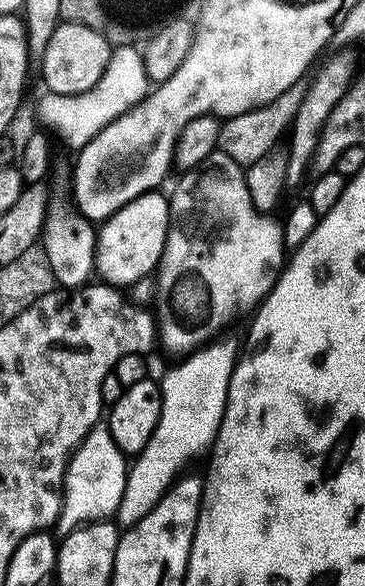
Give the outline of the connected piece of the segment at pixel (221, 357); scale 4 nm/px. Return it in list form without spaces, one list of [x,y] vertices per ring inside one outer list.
[[[210,342],[193,349],[187,356],[181,357],[184,359],[173,370],[166,371],[164,379],[159,379],[162,412],[158,416],[158,428],[154,428],[154,436],[150,436],[146,448],[142,448],[142,452],[135,455],[128,471],[124,495],[114,515],[115,521],[121,527],[127,528],[133,526],[138,520],[142,520],[142,516],[146,516],[146,512],[150,512],[150,508],[154,508],[154,504],[158,504],[161,496],[172,487],[178,475],[185,469],[183,466],[192,454],[198,450],[207,451],[215,439],[216,430],[220,427],[220,421],[226,408],[232,370],[238,361],[238,346],[236,350],[236,346],[232,342]]]

